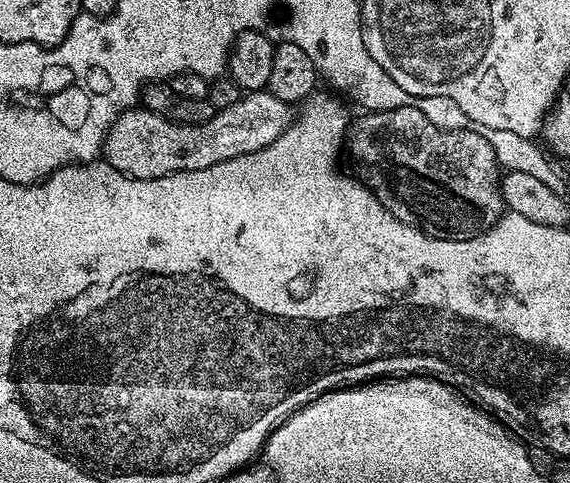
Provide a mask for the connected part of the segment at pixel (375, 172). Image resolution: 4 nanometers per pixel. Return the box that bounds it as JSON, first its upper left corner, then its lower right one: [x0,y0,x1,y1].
[345,104,503,239]

